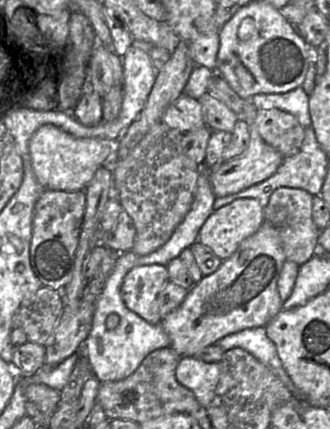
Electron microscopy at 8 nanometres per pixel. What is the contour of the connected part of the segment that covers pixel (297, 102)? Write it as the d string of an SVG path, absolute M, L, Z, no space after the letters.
M302 86L287 93L255 94L251 100L257 110L280 109L295 116L304 128L312 126L309 98Z

